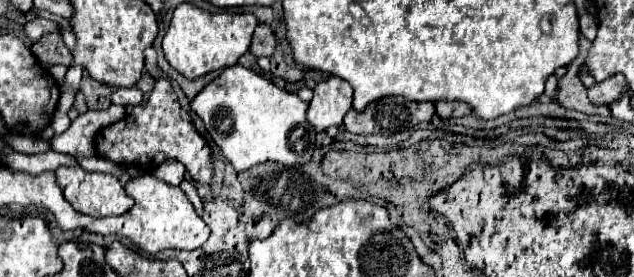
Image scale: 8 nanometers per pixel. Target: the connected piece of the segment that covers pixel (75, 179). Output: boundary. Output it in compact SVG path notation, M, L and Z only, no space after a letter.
M80 165L74 167L62 167L56 169L56 179L58 185L66 197L66 201L80 213L92 215L92 217L108 217L108 215L122 215L126 213L132 205L134 199L126 195L124 185L118 181L118 177L108 175L108 173L92 173L84 171Z

